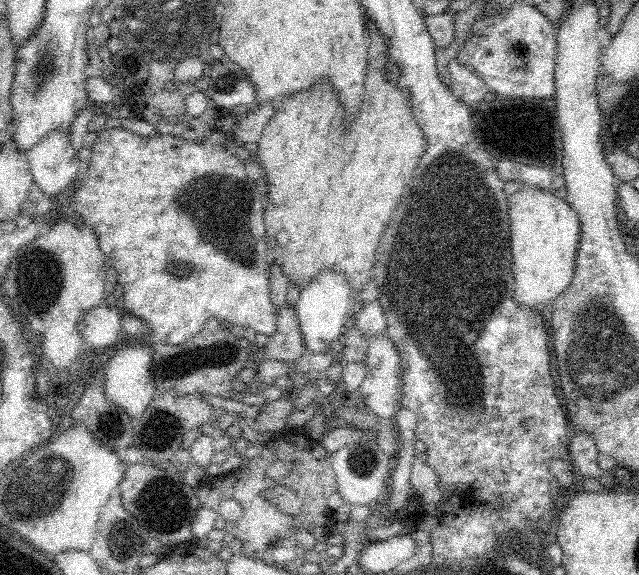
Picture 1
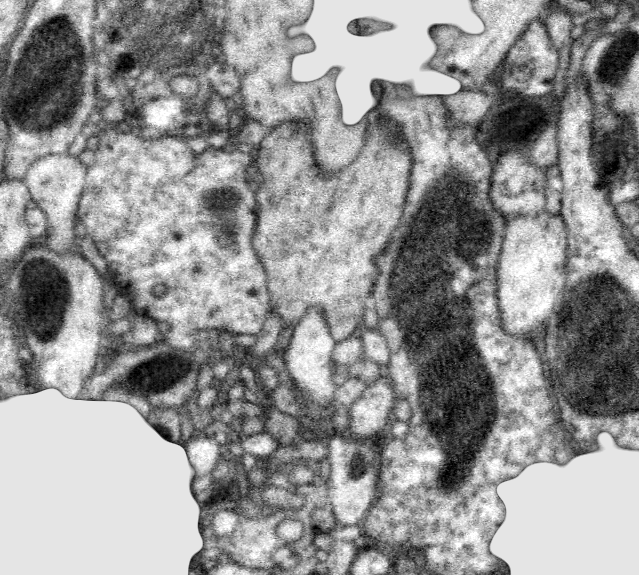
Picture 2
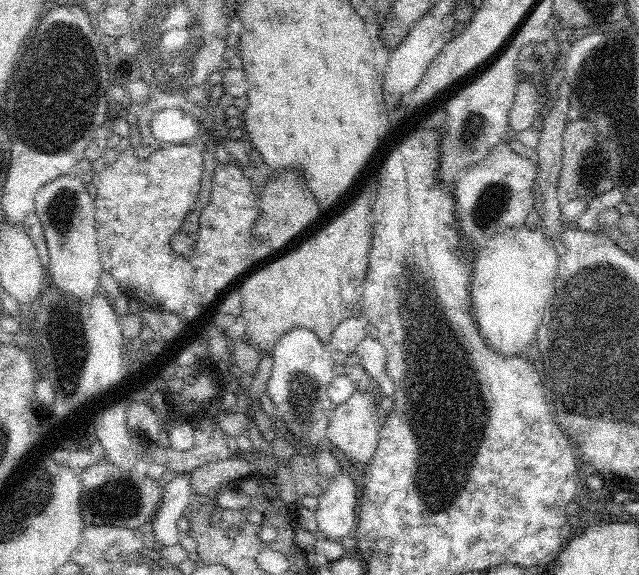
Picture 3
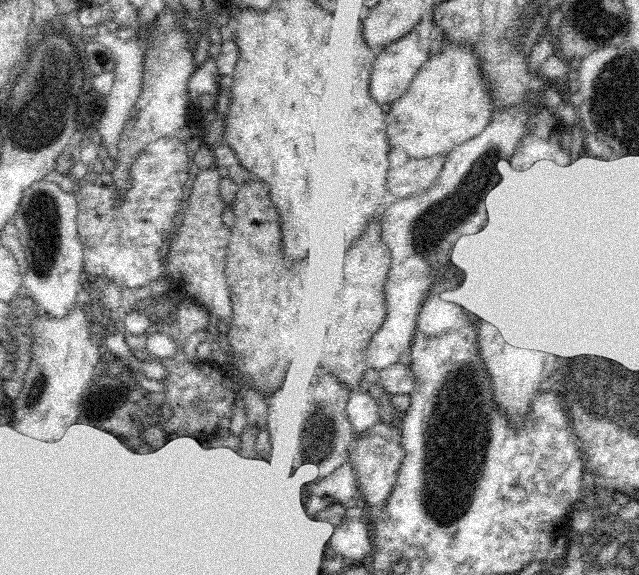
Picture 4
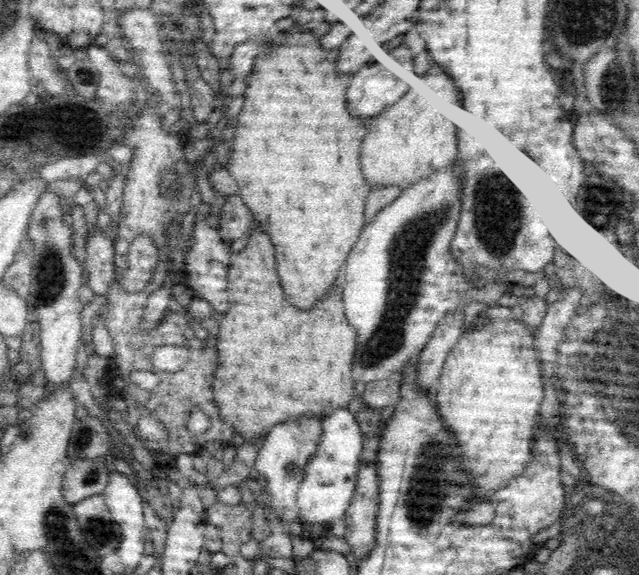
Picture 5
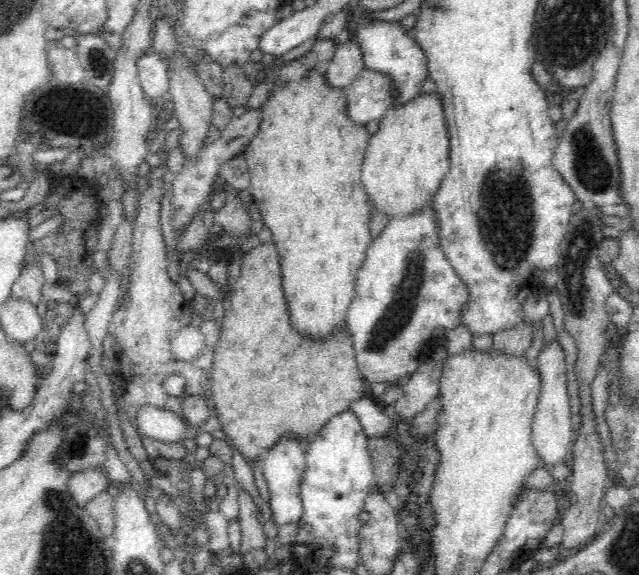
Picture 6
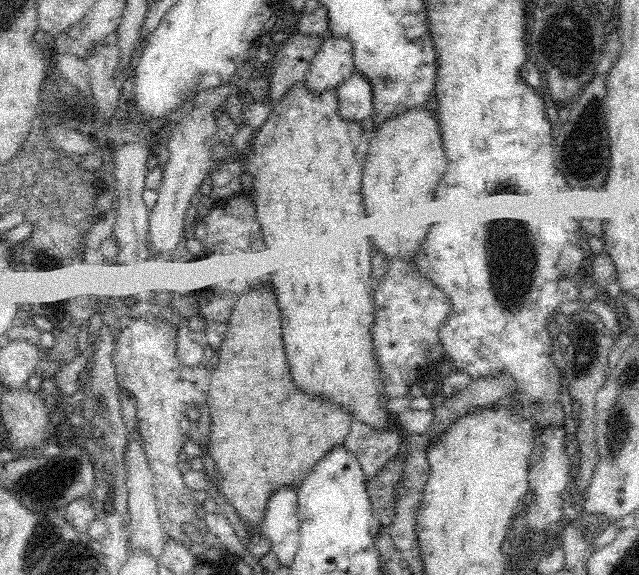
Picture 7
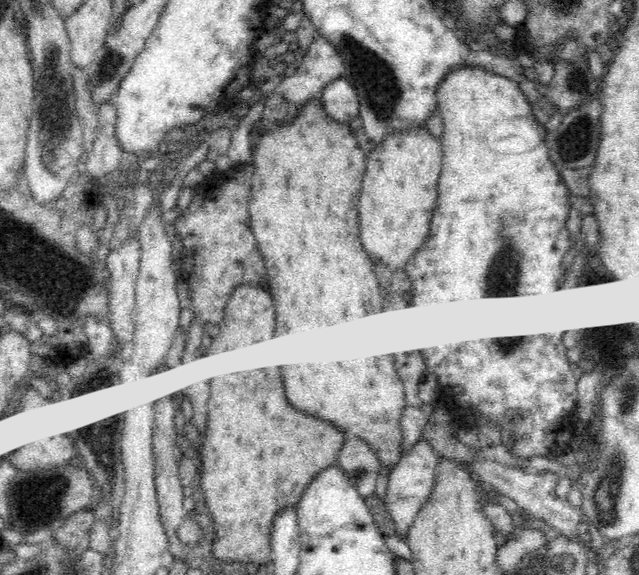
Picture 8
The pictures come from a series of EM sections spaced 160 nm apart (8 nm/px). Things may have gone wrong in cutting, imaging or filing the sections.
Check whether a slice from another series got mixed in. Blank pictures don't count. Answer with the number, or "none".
none

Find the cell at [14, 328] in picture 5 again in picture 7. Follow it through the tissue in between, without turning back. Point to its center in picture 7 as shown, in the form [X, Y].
[15, 363]

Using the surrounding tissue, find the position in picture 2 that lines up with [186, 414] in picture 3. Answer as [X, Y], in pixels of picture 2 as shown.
[201, 431]

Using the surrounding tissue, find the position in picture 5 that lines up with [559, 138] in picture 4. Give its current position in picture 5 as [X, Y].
[559, 125]

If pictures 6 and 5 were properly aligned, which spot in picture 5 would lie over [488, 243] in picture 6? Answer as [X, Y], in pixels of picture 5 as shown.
[481, 252]

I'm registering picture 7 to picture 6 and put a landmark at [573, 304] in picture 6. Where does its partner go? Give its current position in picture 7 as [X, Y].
[575, 323]

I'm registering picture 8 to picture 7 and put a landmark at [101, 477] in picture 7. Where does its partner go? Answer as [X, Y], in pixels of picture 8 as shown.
[103, 476]

